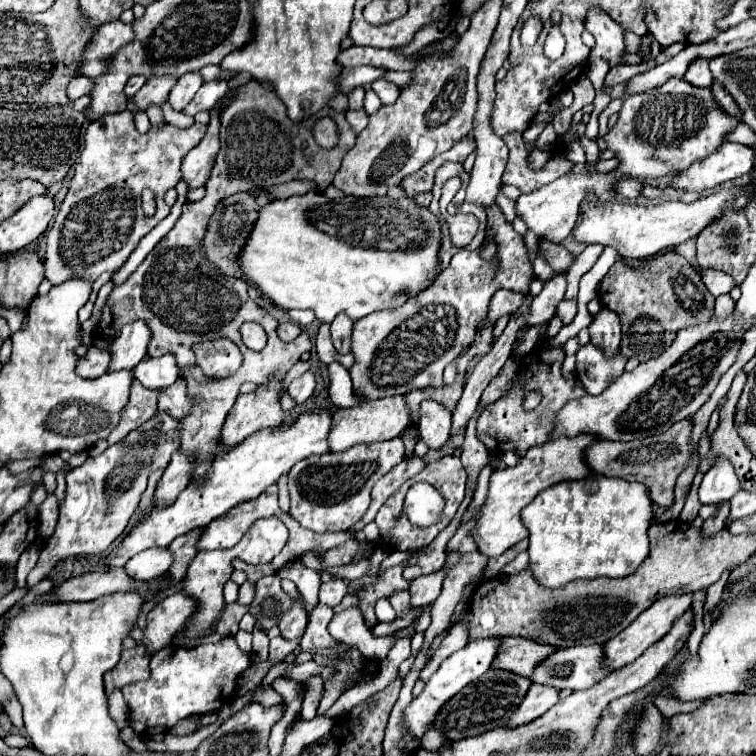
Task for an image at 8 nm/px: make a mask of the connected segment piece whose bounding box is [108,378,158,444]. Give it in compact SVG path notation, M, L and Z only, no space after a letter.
M136 378L132 380L130 400L128 400L128 404L124 406L124 410L120 414L118 426L110 432L108 444L120 442L126 436L126 432L134 430L136 426L146 422L156 412L156 394L158 394L158 390L148 390Z

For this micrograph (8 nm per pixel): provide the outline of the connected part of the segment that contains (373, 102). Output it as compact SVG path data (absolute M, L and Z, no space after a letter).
M366 90L366 100L364 100L364 110L366 110L366 114L376 114L380 108L382 108L380 98L378 98L372 90Z

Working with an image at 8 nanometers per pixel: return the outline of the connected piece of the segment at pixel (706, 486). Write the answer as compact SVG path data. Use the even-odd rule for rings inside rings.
M720 456L720 462L716 462L702 478L700 502L702 504L728 502L740 490L742 490L742 484L740 484L732 464L728 462L728 458Z

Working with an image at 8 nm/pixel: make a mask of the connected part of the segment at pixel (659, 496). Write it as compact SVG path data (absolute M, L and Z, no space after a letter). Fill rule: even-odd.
M688 418L676 422L670 430L658 436L648 436L634 442L594 442L586 450L586 460L592 472L604 476L620 476L630 482L642 482L650 490L652 502L668 508L674 502L674 482L680 472L688 466L694 454L694 444L690 440L692 422Z

